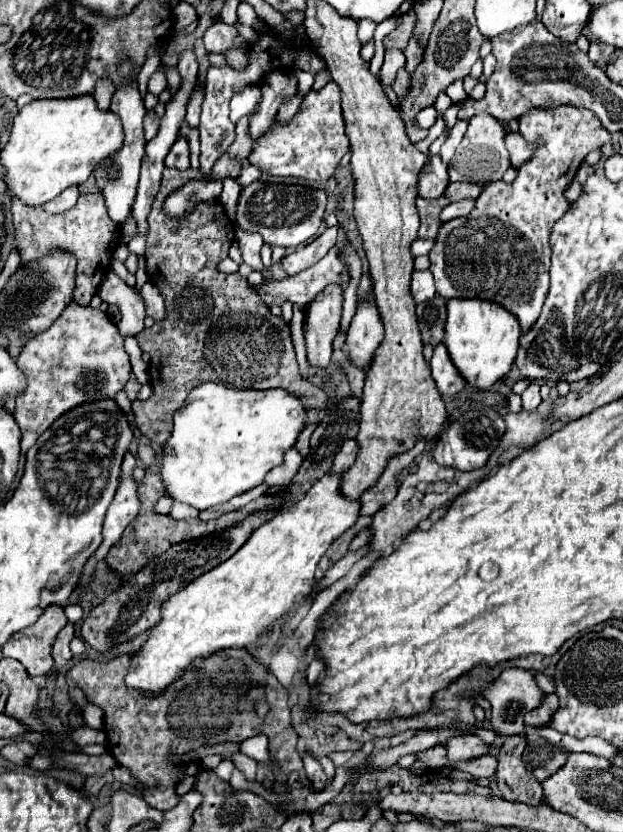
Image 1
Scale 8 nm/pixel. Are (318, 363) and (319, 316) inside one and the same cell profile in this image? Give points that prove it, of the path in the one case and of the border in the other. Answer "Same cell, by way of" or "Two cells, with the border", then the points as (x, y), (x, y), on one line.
Same cell, by way of (321, 361)

